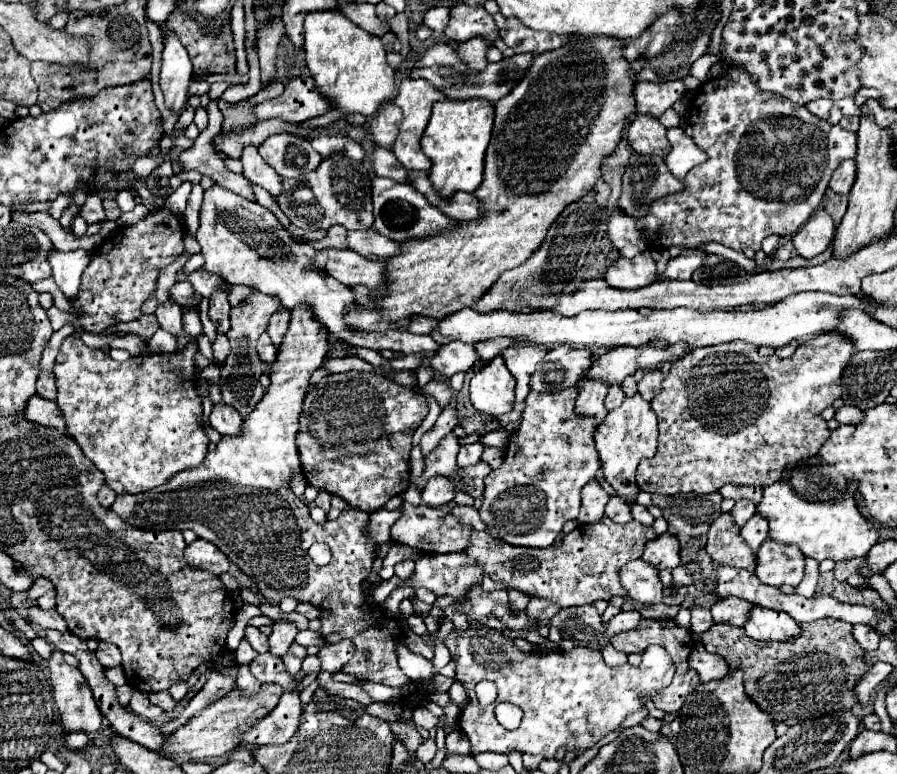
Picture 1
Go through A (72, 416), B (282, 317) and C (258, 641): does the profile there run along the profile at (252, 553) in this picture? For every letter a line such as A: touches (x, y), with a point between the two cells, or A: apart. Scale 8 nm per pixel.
A: touches (168, 480)
B: touches (286, 330)
C: apart

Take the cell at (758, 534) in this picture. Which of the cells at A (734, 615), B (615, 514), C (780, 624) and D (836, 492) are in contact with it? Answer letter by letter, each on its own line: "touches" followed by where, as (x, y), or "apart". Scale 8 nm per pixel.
A: apart
B: apart
C: apart
D: touches (767, 522)

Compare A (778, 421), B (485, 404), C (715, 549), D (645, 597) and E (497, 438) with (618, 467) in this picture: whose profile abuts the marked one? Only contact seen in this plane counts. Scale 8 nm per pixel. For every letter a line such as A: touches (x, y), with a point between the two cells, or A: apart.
A: touches (647, 458)
B: apart
C: apart
D: apart
E: apart

